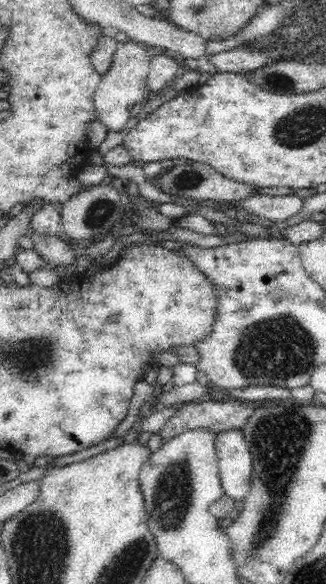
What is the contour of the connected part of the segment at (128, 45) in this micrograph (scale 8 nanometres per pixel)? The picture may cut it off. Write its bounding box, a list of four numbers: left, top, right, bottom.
[94,40,150,131]

